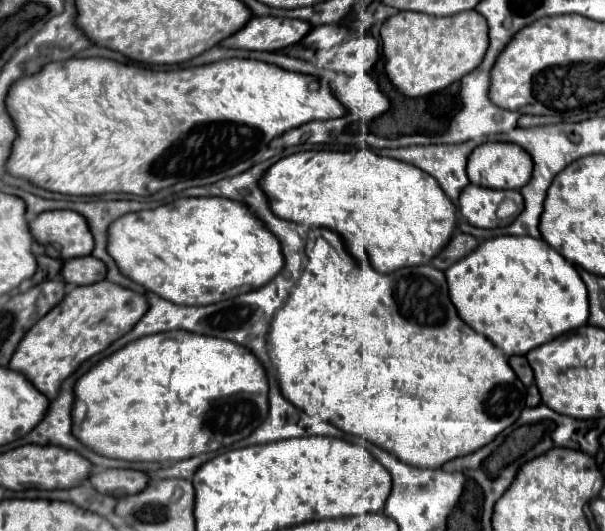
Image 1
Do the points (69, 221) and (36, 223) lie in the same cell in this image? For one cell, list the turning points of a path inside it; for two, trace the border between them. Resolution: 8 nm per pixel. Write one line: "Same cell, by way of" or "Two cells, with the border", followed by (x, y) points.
Same cell, by way of (53, 223)

